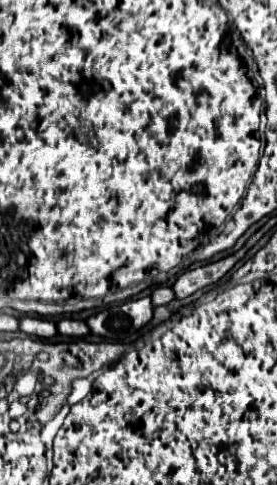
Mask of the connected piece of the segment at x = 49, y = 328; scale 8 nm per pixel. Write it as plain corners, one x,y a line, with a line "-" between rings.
21,317
21,331
31,337
41,337
41,339
51,339
57,335
57,327
53,321
35,319
35,317

